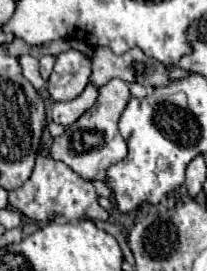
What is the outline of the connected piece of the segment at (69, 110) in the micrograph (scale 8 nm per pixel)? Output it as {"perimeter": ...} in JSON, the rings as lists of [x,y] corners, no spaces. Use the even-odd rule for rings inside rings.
{"perimeter":[[[88,84],[78,98],[68,100],[68,102],[54,102],[52,120],[56,124],[70,126],[96,102],[96,98],[98,98],[98,88],[94,84]]]}

